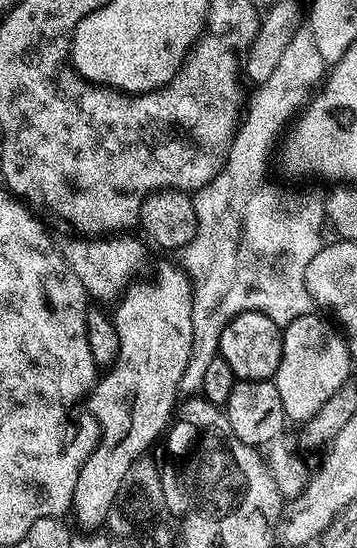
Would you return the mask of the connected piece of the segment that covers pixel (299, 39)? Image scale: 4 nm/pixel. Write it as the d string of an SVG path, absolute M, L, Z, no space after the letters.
M308 27L297 28L296 33L286 43L286 51L282 51L282 59L278 67L274 67L274 72L270 74L270 79L266 79L261 85L255 86L251 91L252 98L247 98L242 109L242 117L250 123L250 141L252 149L264 147L264 155L273 156L275 143L284 125L299 112L304 105L300 102L300 97L308 93L308 85L312 81L323 82L326 77L325 61L318 53L317 44L314 43L314 35Z

